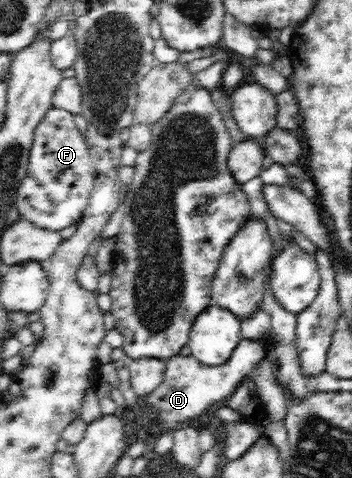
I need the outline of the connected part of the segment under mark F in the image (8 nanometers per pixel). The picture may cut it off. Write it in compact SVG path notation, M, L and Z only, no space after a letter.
M52 106L36 127L26 177L17 189L19 217L36 227L52 231L77 225L89 206L92 183L94 170L88 144L74 123L74 114Z

